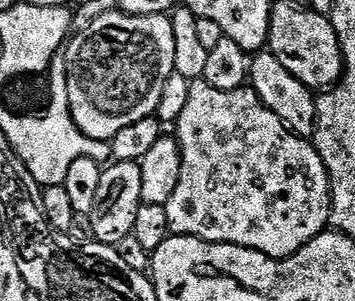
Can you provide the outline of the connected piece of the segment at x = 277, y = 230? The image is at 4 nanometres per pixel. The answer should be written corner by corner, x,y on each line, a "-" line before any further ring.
204,79
195,80
188,90
188,102
185,103
183,113
180,114
176,123
176,139
182,155
182,165
180,166
180,182
176,182
176,190
172,190
172,198
164,206
166,220
170,223
169,231
176,236
195,236
201,240
207,240
213,244
235,244
256,250
260,254
270,256
273,260
286,260
294,256
302,247
321,232
327,231
330,224
330,179
328,170
320,158
320,154
314,149
313,143
309,139
297,136
295,132
290,132
260,102
260,98
253,88
243,86
234,90
216,90
215,86
210,86

